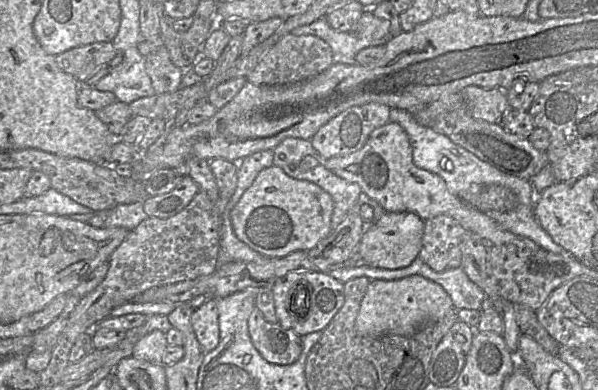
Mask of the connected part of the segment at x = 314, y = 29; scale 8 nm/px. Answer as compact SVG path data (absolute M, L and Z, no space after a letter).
M325 18L316 20L308 25L293 29L295 36L314 35L323 39L332 50L333 63L357 64L356 54L367 47L384 45L387 38L367 39L354 33L341 32L333 29Z

